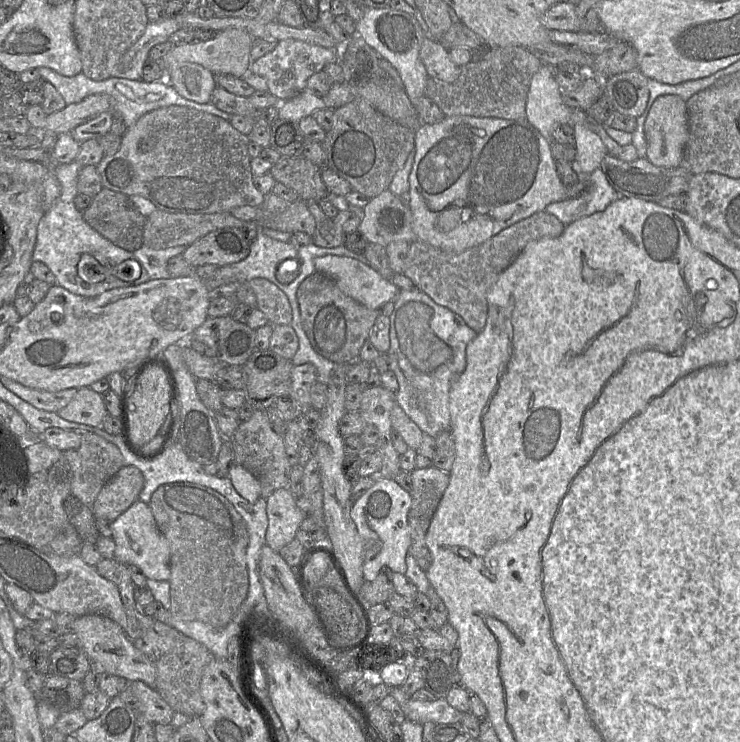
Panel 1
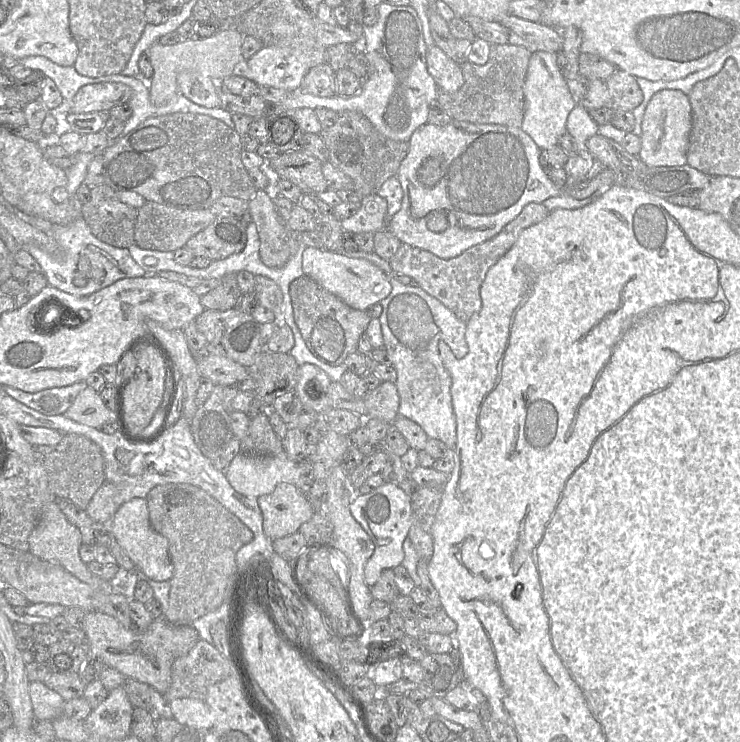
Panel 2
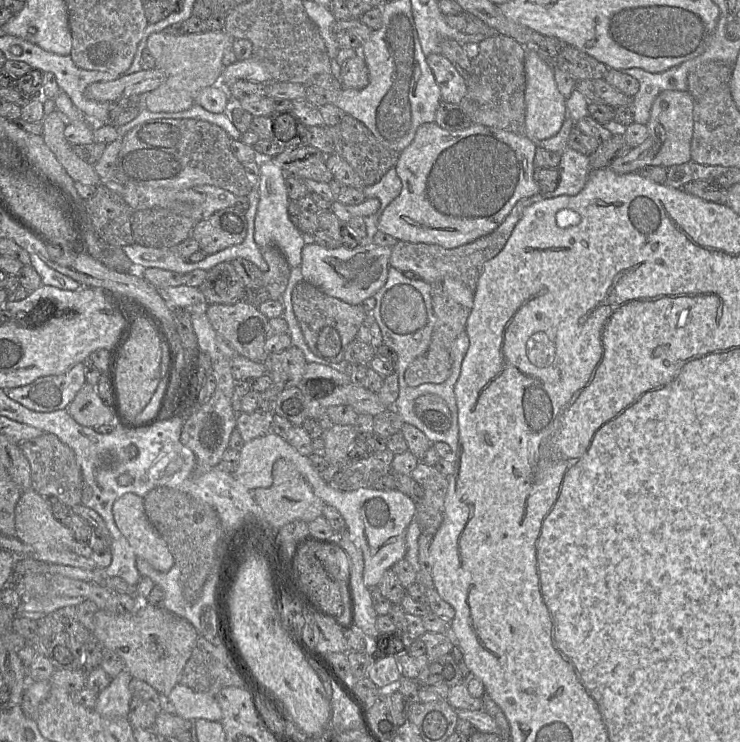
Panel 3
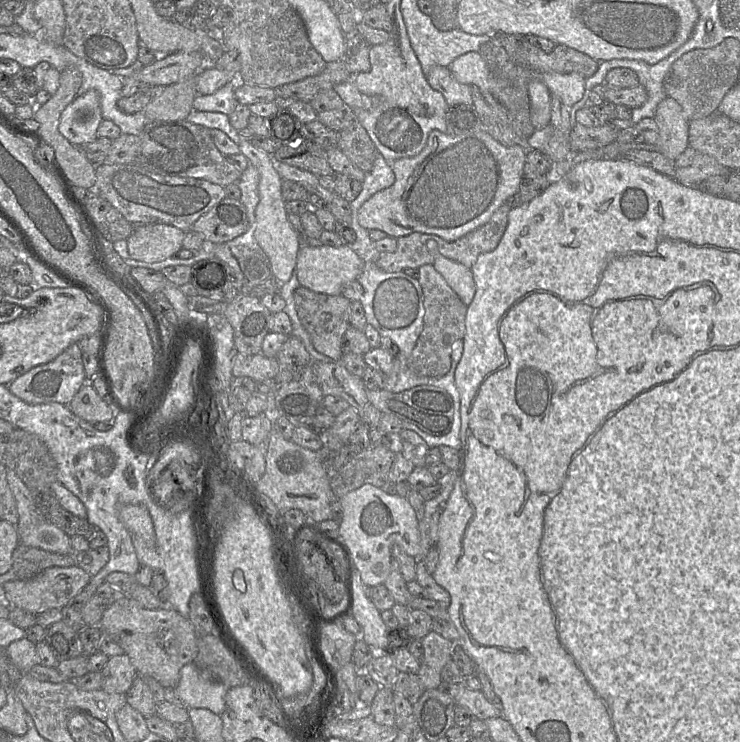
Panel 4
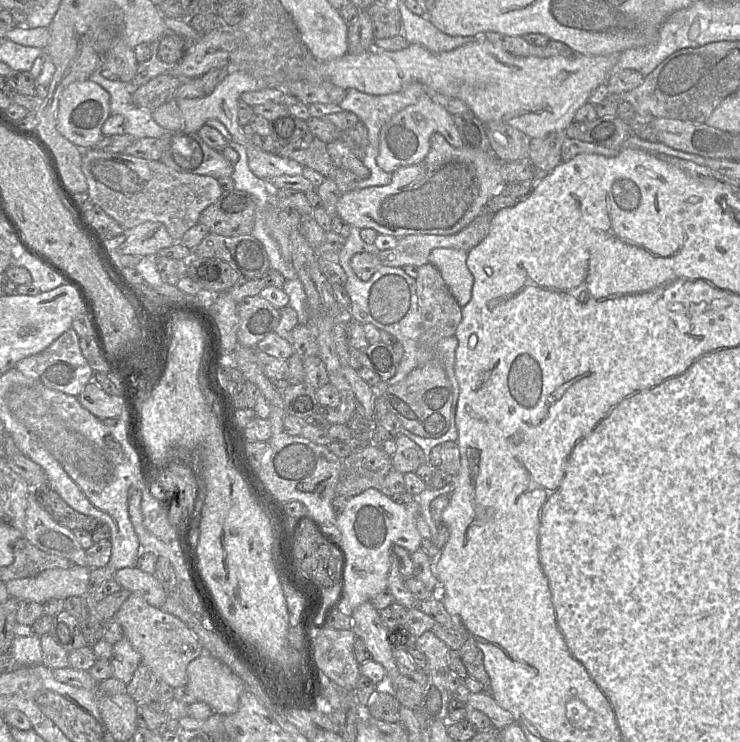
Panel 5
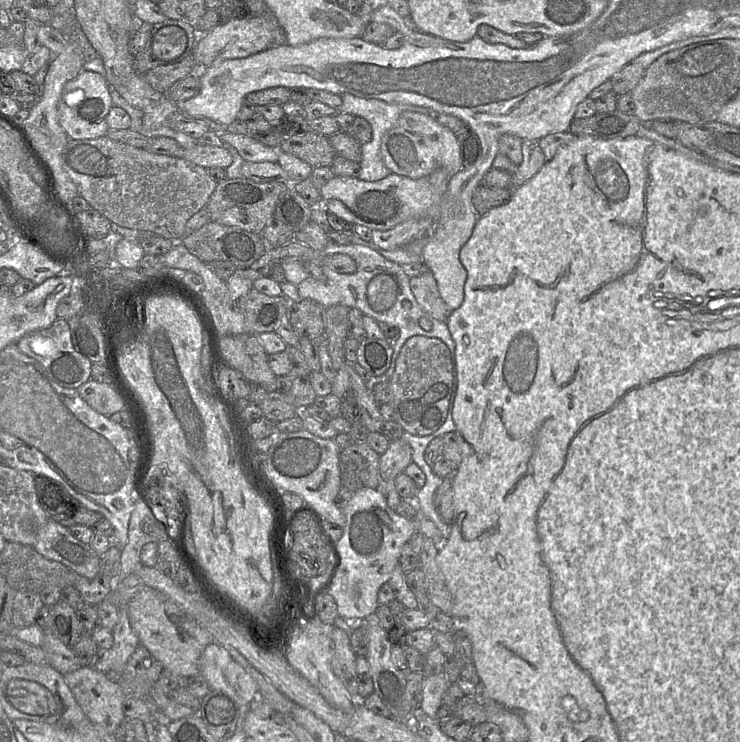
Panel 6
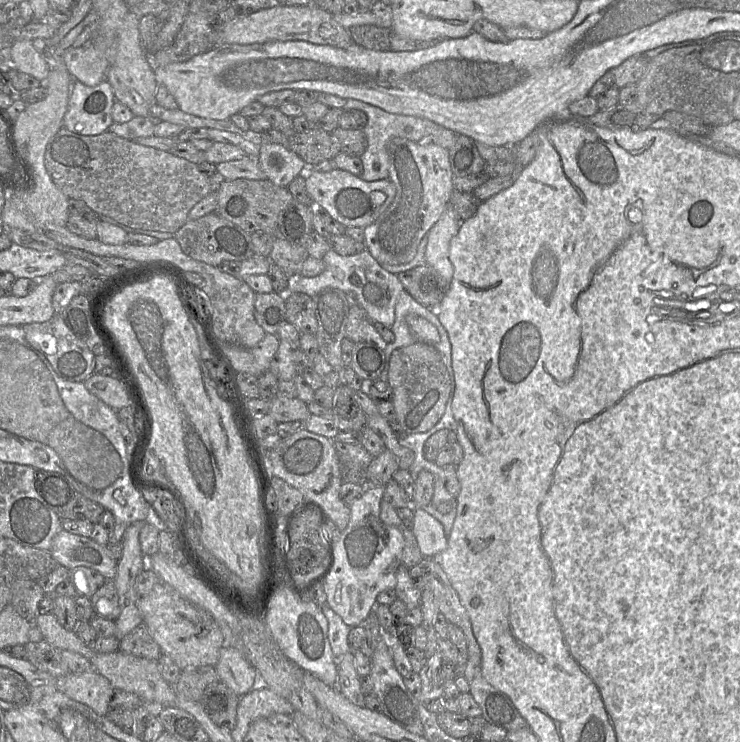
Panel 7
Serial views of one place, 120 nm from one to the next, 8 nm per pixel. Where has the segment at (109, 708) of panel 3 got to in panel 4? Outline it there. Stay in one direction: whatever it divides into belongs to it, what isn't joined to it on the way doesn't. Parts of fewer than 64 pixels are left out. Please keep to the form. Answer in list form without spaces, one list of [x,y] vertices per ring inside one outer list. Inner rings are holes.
[[[123,653],[109,658],[102,670],[102,687],[105,692],[126,694],[138,673],[129,657]]]

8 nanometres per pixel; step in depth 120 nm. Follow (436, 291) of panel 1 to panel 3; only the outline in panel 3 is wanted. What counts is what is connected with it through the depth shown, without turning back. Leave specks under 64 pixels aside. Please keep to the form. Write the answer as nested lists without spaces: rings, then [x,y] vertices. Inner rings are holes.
[[[537,194],[519,200],[494,231],[457,248],[446,249],[435,244],[397,241],[395,246],[392,247],[389,265],[400,272],[411,271],[415,273],[419,279],[430,285],[442,284],[444,279],[452,278],[461,281],[474,293],[485,262],[491,260],[501,252],[514,227],[521,219],[524,210],[541,198],[542,194]]]

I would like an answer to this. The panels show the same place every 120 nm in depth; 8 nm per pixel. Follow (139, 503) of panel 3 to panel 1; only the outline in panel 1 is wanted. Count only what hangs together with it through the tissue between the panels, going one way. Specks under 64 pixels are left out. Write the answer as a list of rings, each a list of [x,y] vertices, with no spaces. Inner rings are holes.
[[[140,500],[134,502],[126,511],[112,522],[113,540],[116,544],[114,559],[125,565],[135,565],[147,579],[170,580],[170,546],[158,529],[149,504]]]

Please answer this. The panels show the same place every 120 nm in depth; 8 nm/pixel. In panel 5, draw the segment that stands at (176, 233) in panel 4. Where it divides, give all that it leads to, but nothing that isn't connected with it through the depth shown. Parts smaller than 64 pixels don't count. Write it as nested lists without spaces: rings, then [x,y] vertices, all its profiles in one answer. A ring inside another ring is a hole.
[[[148,221],[129,230],[124,230],[125,242],[121,254],[134,256],[155,255],[159,250],[172,246],[175,240],[164,224]]]

